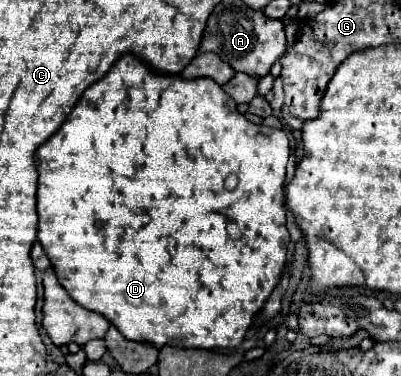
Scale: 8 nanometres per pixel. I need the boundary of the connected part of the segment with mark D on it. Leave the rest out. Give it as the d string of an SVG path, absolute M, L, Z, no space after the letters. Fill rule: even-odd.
M131 53L119 57L111 71L89 91L103 91L103 95L97 103L77 103L61 129L35 153L35 165L39 171L37 241L51 259L59 283L67 289L73 301L85 309L105 315L127 339L149 341L155 347L237 347L243 341L253 315L263 307L273 287L277 285L287 257L289 233L285 229L285 167L289 159L289 141L285 131L251 123L237 111L237 103L213 79L183 79L181 75L161 75L147 67L145 61L135 59ZM229 173L239 177L239 185L233 191L223 187L223 181Z

